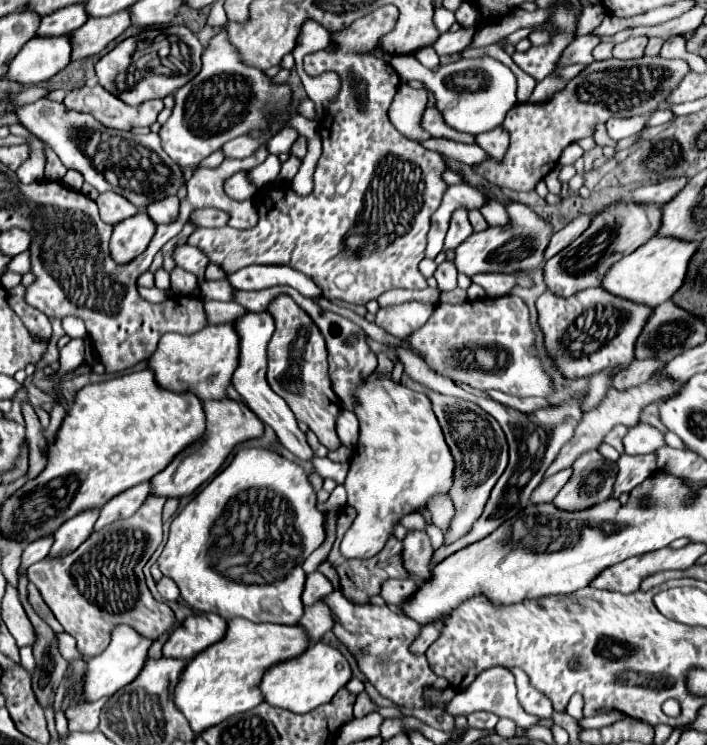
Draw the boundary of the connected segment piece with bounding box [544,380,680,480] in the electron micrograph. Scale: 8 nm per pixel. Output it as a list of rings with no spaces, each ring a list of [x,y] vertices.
[[[648,380],[646,384],[636,386],[636,388],[628,388],[628,390],[624,390],[624,392],[618,392],[618,390],[614,390],[614,388],[608,388],[608,396],[606,396],[594,410],[590,410],[590,412],[584,414],[584,418],[582,418],[582,422],[578,424],[572,440],[570,440],[566,446],[562,446],[560,454],[556,456],[556,460],[554,460],[554,462],[548,466],[548,470],[544,472],[544,480],[550,478],[552,474],[564,470],[564,468],[572,468],[572,464],[576,462],[576,458],[578,458],[580,454],[590,452],[590,450],[598,450],[600,444],[604,442],[604,436],[606,436],[616,424],[624,424],[626,428],[636,426],[636,424],[640,422],[640,412],[642,412],[644,406],[648,406],[650,402],[656,402],[656,400],[660,400],[660,398],[664,398],[664,396],[672,396],[678,388],[680,388],[680,382],[670,382],[670,380]]]

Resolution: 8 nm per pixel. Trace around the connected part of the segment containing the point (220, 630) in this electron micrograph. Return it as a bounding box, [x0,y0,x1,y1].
[162,614,226,660]

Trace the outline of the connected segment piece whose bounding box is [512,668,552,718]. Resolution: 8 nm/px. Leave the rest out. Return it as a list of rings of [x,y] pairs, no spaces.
[[[512,668],[512,674],[516,676],[516,686],[518,686],[518,702],[520,706],[530,712],[530,714],[536,714],[540,718],[550,718],[552,716],[552,702],[538,690],[534,690],[530,684],[528,684],[528,678],[522,670],[518,668]]]

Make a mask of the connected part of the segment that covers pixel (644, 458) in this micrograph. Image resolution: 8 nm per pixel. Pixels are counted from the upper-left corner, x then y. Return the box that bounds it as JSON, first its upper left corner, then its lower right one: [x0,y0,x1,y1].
[614,452,656,498]

